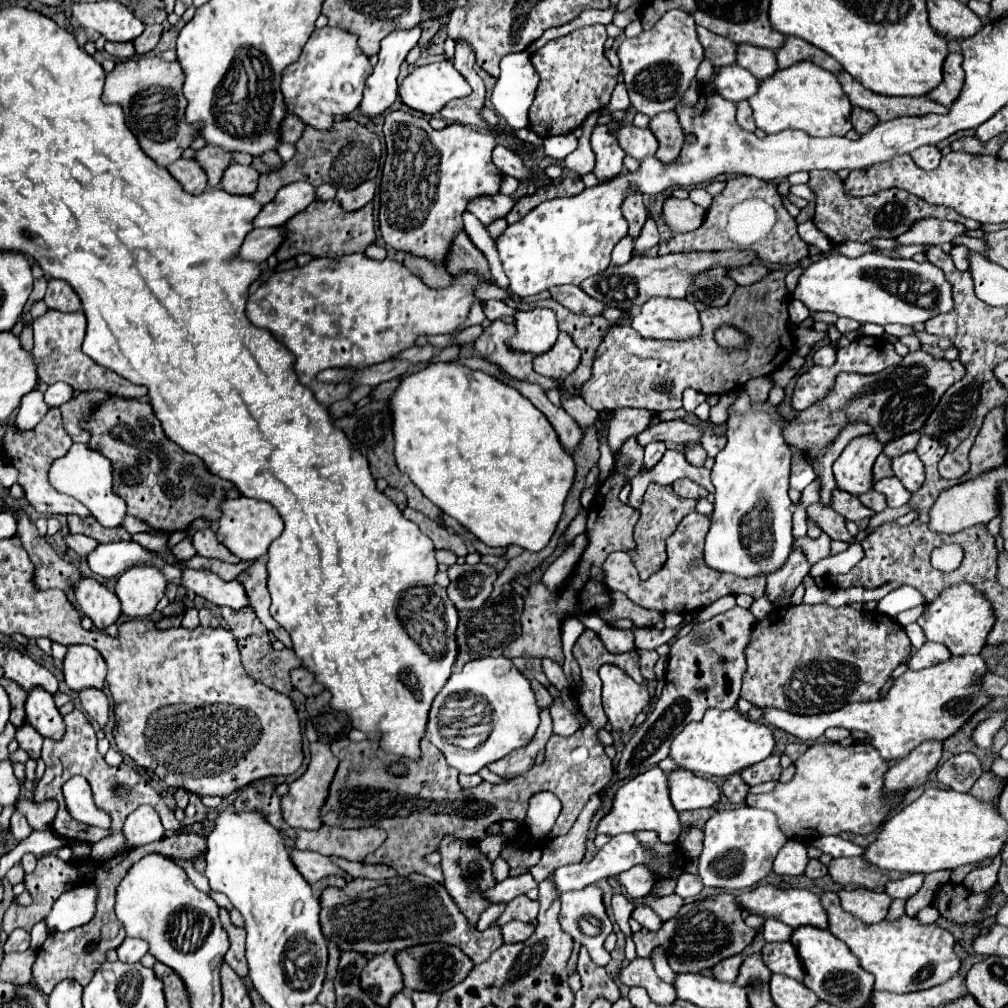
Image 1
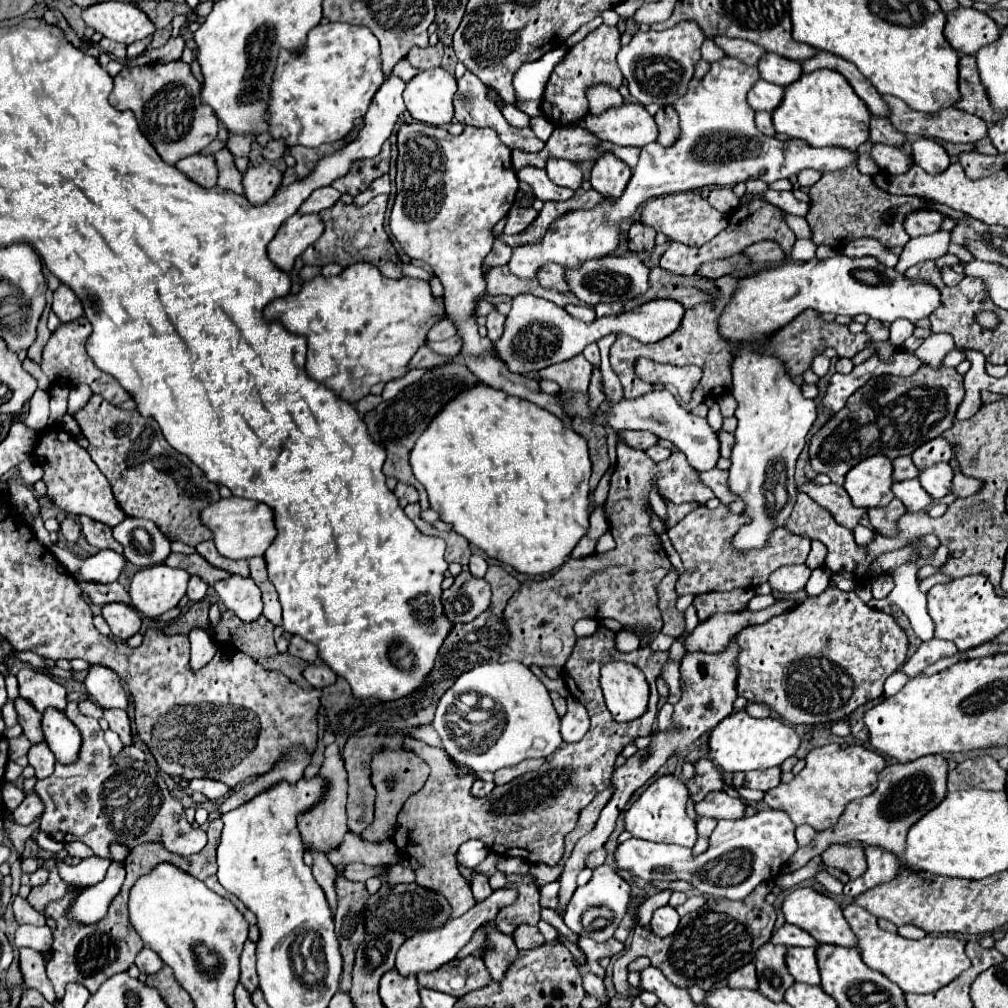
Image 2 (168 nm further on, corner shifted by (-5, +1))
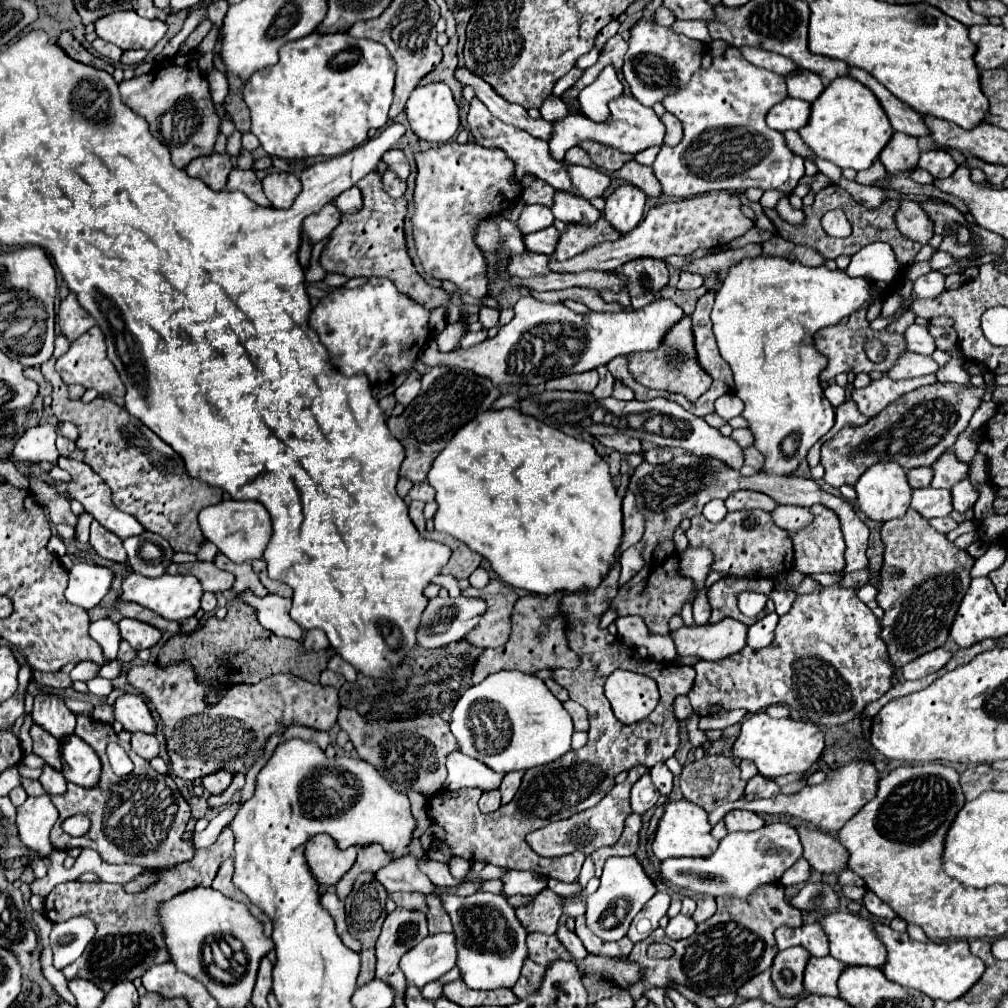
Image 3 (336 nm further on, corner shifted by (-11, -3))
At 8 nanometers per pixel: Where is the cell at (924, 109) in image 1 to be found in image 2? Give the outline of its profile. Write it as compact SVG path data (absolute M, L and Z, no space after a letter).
M881 94L881 98L885 98L887 106L889 106L889 122L903 134L917 134L917 136L925 136L925 138L941 138L947 142L977 142L983 136L987 136L987 124L967 112L961 112L959 108L945 108L941 112L917 112L913 108L909 108L905 102L893 98L893 96L885 96Z

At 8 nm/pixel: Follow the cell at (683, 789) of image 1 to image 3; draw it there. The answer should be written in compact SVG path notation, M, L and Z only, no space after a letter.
M735 810L725 816L725 824L727 824L727 832L751 832L763 828L765 820L755 812Z

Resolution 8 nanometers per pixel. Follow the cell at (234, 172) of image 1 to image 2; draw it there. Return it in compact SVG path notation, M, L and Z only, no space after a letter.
M263 162L259 166L249 166L243 174L243 194L251 204L265 204L281 184L281 172Z

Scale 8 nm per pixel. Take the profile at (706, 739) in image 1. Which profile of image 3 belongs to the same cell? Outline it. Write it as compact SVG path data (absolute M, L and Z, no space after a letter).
M757 712L743 722L741 734L733 744L733 754L741 760L753 760L759 768L759 774L765 778L777 778L785 774L803 774L819 760L823 748L823 732L817 728L817 724L793 718L775 720L765 712Z

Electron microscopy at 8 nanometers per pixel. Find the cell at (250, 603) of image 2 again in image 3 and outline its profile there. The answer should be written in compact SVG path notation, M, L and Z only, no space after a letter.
M243 592L239 596L257 610L257 618L263 624L263 628L271 630L275 636L303 640L303 634L305 634L303 628L295 624L289 616L291 598L281 598L275 594L267 594L265 598L259 598L253 592Z

